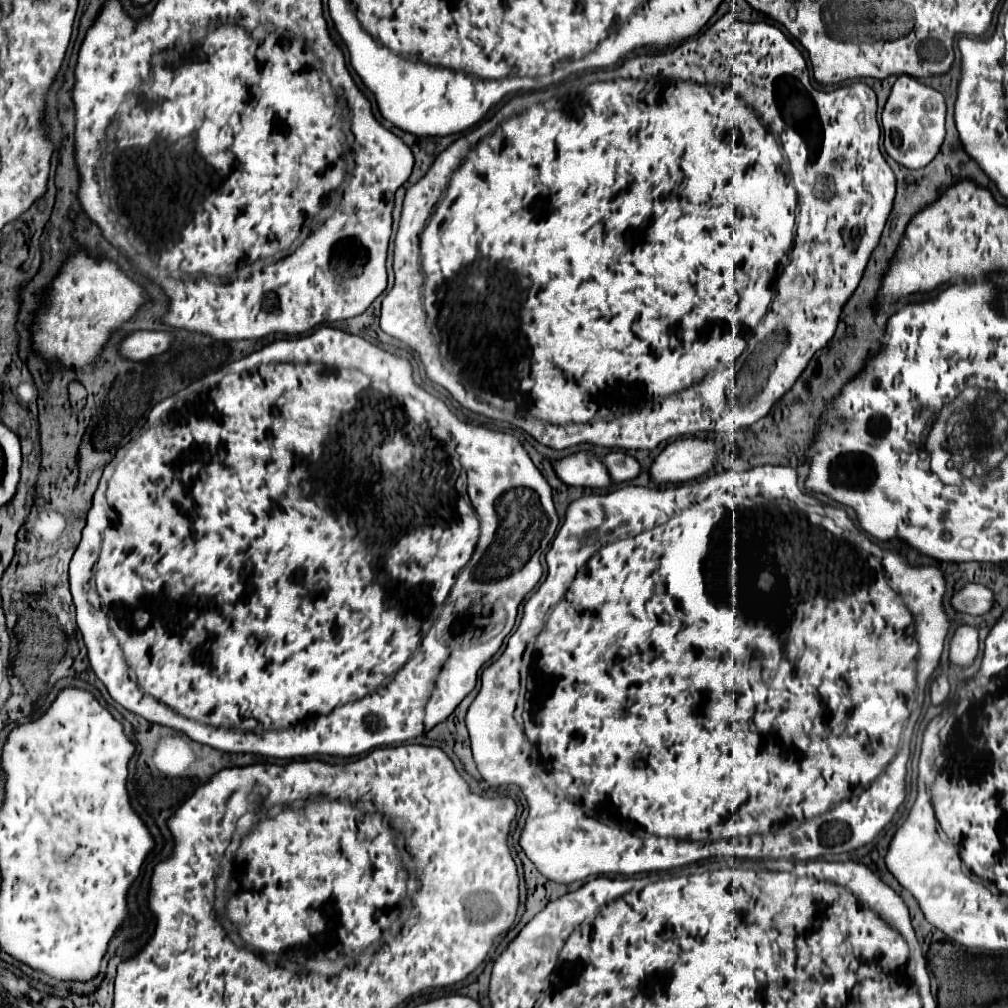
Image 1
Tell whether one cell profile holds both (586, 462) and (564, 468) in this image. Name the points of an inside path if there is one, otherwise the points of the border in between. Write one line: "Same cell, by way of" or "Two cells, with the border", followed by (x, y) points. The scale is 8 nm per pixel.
Same cell, by way of (575, 464)

